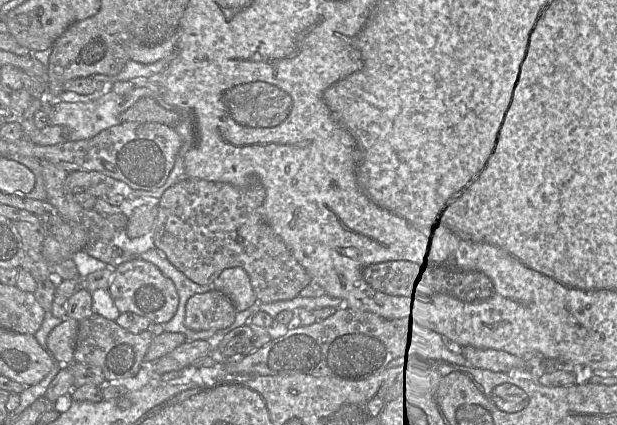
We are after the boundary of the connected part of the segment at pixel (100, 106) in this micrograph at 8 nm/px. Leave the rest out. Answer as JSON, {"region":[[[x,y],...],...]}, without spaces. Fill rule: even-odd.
{"region":[[[135,87],[126,95],[117,95],[112,90],[96,100],[89,102],[65,102],[58,99],[53,101],[51,113],[48,115],[51,126],[60,125],[66,129],[66,141],[79,141],[94,137],[101,131],[121,124],[120,115],[122,112],[131,107],[142,97],[153,97],[158,103],[168,110],[174,109],[173,106],[167,105],[162,97],[153,89],[147,87]]]}

